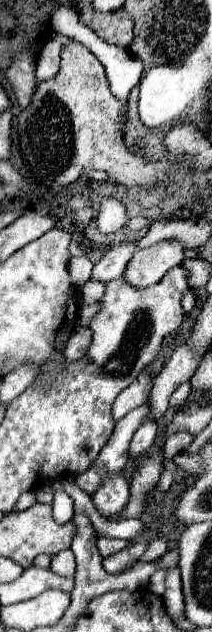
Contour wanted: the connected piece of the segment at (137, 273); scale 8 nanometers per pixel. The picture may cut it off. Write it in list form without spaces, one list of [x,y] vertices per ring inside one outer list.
[[[162,240],[150,248],[138,250],[126,268],[126,282],[138,288],[152,286],[174,266],[184,262],[184,244],[178,240]]]

